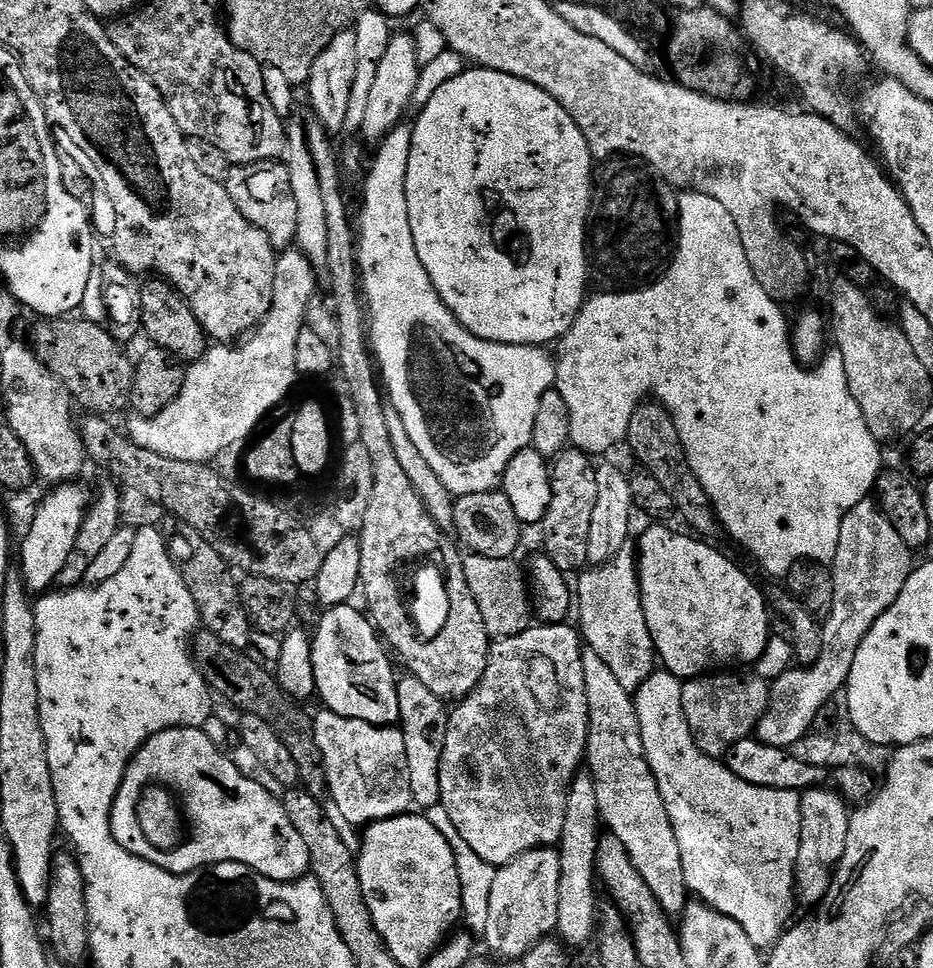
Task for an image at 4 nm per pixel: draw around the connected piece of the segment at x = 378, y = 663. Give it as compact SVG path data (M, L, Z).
M351 603L340 604L337 608L329 608L323 614L320 625L312 636L314 650L314 678L319 699L324 699L323 707L329 712L354 718L355 720L370 720L373 722L396 722L400 718L400 703L398 702L397 673L392 673L392 664L388 661L389 653L382 643L371 619L363 611L352 608Z

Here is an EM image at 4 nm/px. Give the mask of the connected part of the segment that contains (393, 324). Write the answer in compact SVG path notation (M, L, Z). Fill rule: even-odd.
M397 126L379 141L376 157L372 160L372 170L364 184L364 205L358 216L358 239L356 242L356 258L360 263L360 282L362 296L366 301L366 312L370 317L370 347L387 399L394 410L406 422L406 430L410 430L410 438L418 446L430 468L442 478L442 482L452 492L453 497L459 498L466 494L482 494L494 492L501 487L508 463L524 448L529 447L534 434L534 418L538 415L538 402L542 402L542 394L553 391L556 383L556 360L544 346L530 344L499 344L478 338L470 330L466 330L458 322L458 318L442 302L438 290L434 290L434 282L430 282L430 274L426 274L426 266L422 266L422 258L418 258L418 250L414 250L414 234L410 234L410 214L406 206L406 166L410 166L410 142L412 129L408 126Z

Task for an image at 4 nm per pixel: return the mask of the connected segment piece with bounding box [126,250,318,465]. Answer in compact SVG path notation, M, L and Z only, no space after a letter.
M281 251L274 266L274 298L270 314L266 314L263 322L247 338L239 342L217 343L204 353L203 360L191 361L187 365L178 398L174 398L166 410L153 416L131 417L132 421L126 427L130 439L146 450L154 450L154 454L162 454L178 462L211 465L216 462L212 460L224 455L226 463L239 465L246 445L253 439L252 431L259 426L260 419L271 408L278 407L298 381L294 354L298 350L298 334L306 326L307 320L304 319L308 316L308 307L316 296L316 276L317 269L313 268L311 261L301 251Z

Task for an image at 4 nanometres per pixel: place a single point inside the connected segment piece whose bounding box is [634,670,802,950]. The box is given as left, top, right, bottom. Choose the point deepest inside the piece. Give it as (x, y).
(739, 843)

